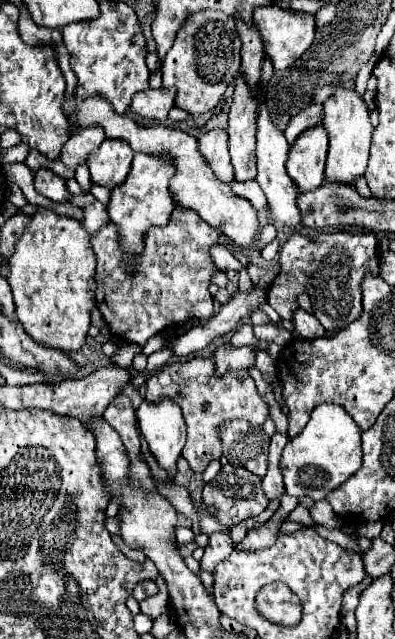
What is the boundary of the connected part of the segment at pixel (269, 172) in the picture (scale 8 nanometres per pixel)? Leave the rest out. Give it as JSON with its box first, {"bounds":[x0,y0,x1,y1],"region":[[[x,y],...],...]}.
{"bounds":[257,100,301,230],"region":[[[261,100],[259,104],[259,112],[257,112],[257,182],[261,184],[267,202],[269,202],[269,212],[273,216],[275,222],[297,230],[301,224],[301,214],[297,208],[297,186],[293,184],[293,180],[289,178],[287,170],[285,170],[285,162],[287,162],[287,154],[289,154],[289,144],[283,136],[283,130],[277,128],[277,124],[273,122],[271,114],[269,114],[269,106],[265,100]]]}

